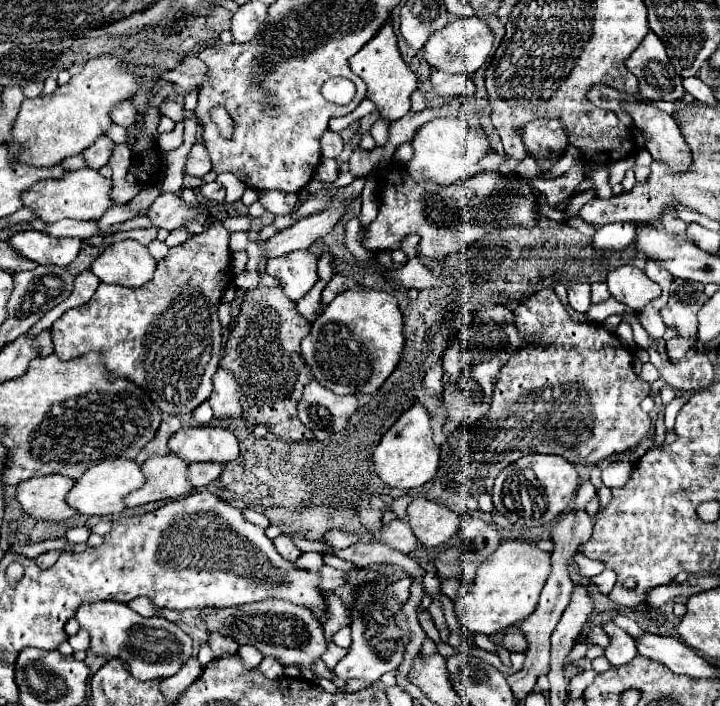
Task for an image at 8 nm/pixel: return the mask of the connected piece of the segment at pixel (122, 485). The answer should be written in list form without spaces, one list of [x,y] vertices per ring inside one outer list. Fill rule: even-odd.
[[[118,458],[118,460],[104,460],[104,462],[98,462],[96,466],[92,466],[90,470],[86,470],[74,484],[74,488],[68,492],[66,496],[66,502],[76,508],[80,514],[98,514],[98,516],[104,516],[104,514],[118,514],[118,512],[124,512],[126,510],[126,504],[124,504],[124,498],[138,490],[140,486],[144,486],[146,482],[146,476],[142,474],[142,466],[136,462],[136,460],[124,460],[124,458]]]

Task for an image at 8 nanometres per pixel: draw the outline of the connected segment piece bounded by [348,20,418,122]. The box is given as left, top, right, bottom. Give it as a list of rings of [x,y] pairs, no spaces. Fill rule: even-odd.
[[[390,20],[382,24],[382,28],[374,34],[374,38],[366,42],[366,46],[362,46],[362,50],[354,54],[348,60],[348,64],[350,64],[350,70],[366,82],[368,98],[376,104],[376,110],[384,118],[394,122],[394,120],[400,120],[406,112],[410,112],[410,94],[418,88],[418,78],[402,60],[402,54],[398,50],[398,38],[392,30]]]

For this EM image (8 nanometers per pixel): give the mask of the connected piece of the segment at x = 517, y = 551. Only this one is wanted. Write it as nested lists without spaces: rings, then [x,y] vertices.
[[[504,540],[494,554],[478,568],[472,586],[464,590],[456,604],[456,616],[468,632],[498,634],[512,624],[524,622],[538,606],[538,596],[552,570],[550,552],[540,550],[530,540]]]

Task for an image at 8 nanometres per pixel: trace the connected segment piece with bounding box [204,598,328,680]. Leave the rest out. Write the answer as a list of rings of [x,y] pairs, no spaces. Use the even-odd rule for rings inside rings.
[[[268,598],[238,608],[220,608],[220,610],[212,608],[206,610],[204,616],[208,632],[232,634],[240,644],[252,644],[264,656],[272,656],[284,666],[298,666],[304,680],[314,680],[312,664],[328,648],[322,624],[316,620],[316,616],[310,610],[306,610],[306,606],[298,606],[280,598]]]

